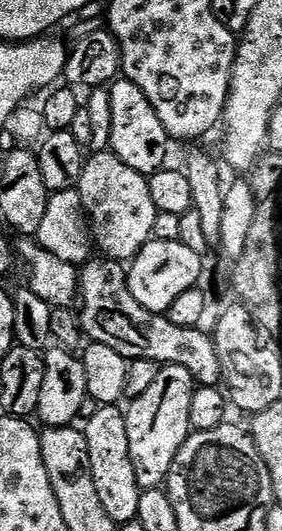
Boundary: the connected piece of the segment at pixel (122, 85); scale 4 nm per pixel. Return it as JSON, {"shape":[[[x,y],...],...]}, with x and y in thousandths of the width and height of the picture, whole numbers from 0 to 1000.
{"shape":[[[411,151],[390,156],[387,171],[397,188],[397,256],[390,267],[390,288],[415,296],[472,324],[500,324],[525,331],[553,328],[596,311],[592,273],[599,262],[585,234],[571,234],[571,218],[528,196],[514,173],[486,166],[486,158],[447,151]]]}

